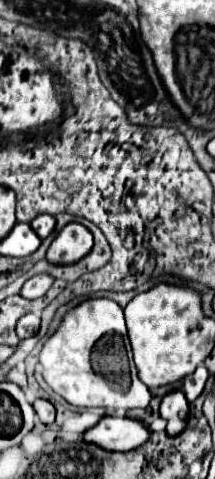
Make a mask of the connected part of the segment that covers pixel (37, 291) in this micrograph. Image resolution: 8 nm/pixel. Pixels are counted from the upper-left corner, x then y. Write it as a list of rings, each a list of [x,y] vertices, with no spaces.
[[[34,275],[32,279],[28,279],[20,291],[22,297],[26,299],[38,299],[38,297],[44,297],[46,291],[50,289],[50,285],[54,283],[54,279],[50,275]]]

